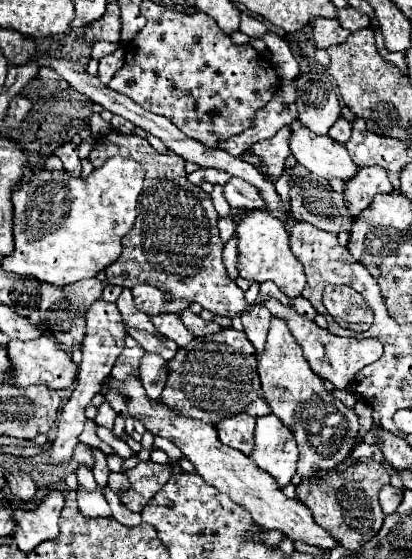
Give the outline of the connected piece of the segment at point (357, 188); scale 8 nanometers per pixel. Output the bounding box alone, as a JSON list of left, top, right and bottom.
[345,167,393,217]

